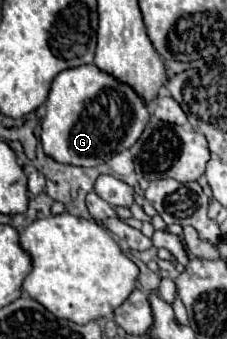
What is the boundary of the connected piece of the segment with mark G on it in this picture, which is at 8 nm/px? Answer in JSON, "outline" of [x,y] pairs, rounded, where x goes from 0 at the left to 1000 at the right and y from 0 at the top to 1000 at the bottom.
{"outline":[[[419,192],[269,209],[233,233],[233,251],[207,286],[207,327],[198,327],[198,345],[181,351],[189,445],[207,463],[242,469],[251,481],[419,493],[419,487],[471,481],[471,457],[489,469],[507,451],[568,440],[612,410],[648,351],[656,351],[656,327],[630,292],[612,292],[595,268],[577,268],[577,257],[524,245],[507,227],[445,215]]]}

